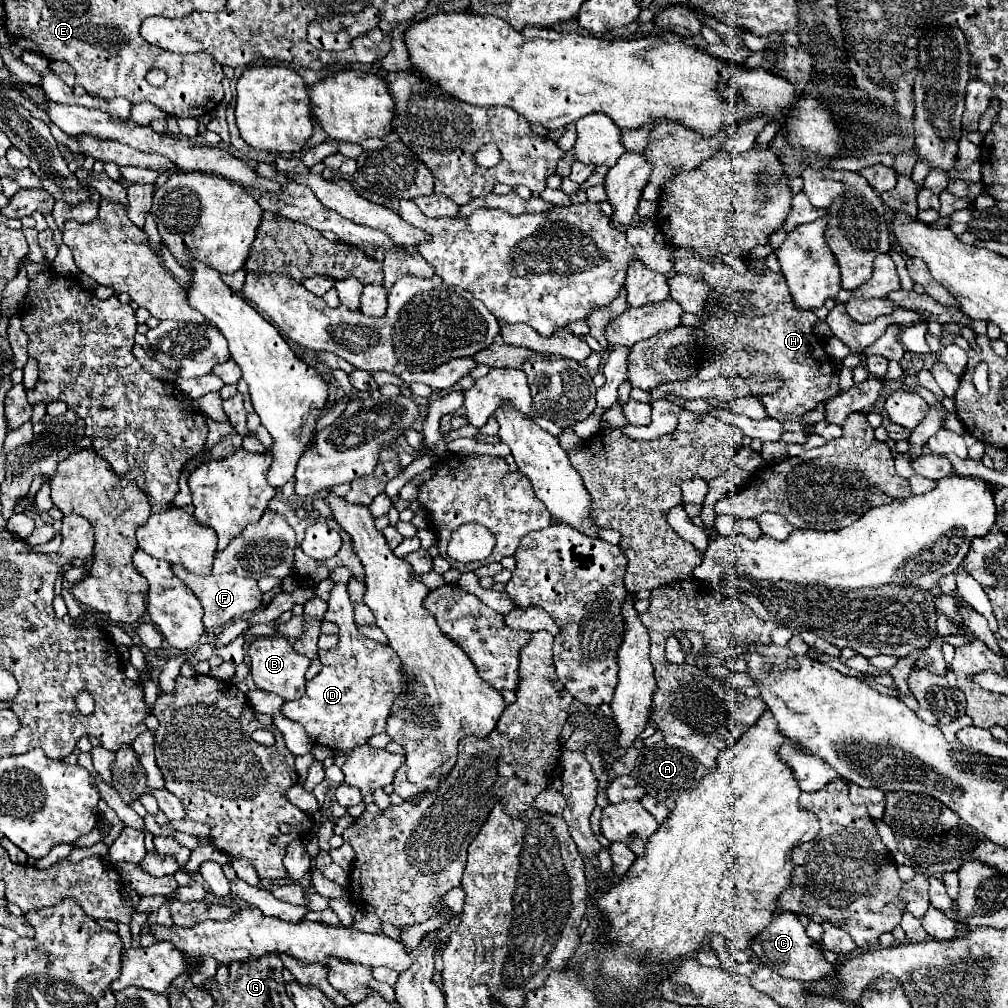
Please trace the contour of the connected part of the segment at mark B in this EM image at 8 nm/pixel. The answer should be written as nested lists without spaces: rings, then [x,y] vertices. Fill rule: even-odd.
[[[282,635],[258,637],[250,645],[248,653],[250,653],[250,673],[252,673],[252,679],[258,689],[268,691],[268,693],[276,693],[286,701],[300,699],[304,695],[304,685],[306,685],[304,675],[310,667],[310,659],[306,655],[296,653],[292,649],[292,643],[286,637],[282,637]]]

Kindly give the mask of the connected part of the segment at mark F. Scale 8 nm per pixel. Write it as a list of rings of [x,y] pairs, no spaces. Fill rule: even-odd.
[[[172,565],[172,571],[194,591],[194,595],[200,599],[202,609],[204,609],[204,627],[208,631],[222,627],[226,623],[230,623],[232,619],[238,619],[242,615],[248,615],[252,611],[256,611],[262,605],[262,591],[256,585],[256,579],[246,579],[246,577],[238,577],[238,575],[192,575],[190,571],[186,571],[180,565]]]

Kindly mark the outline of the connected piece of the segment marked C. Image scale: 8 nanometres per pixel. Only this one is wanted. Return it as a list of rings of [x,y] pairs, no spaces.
[[[782,911],[780,919],[774,919],[754,941],[752,941],[752,951],[762,959],[764,965],[772,967],[780,977],[790,977],[798,981],[816,981],[822,977],[832,975],[832,963],[828,963],[822,957],[822,947],[820,943],[814,945],[814,941],[806,935],[806,929],[798,921],[798,915],[792,911]]]

